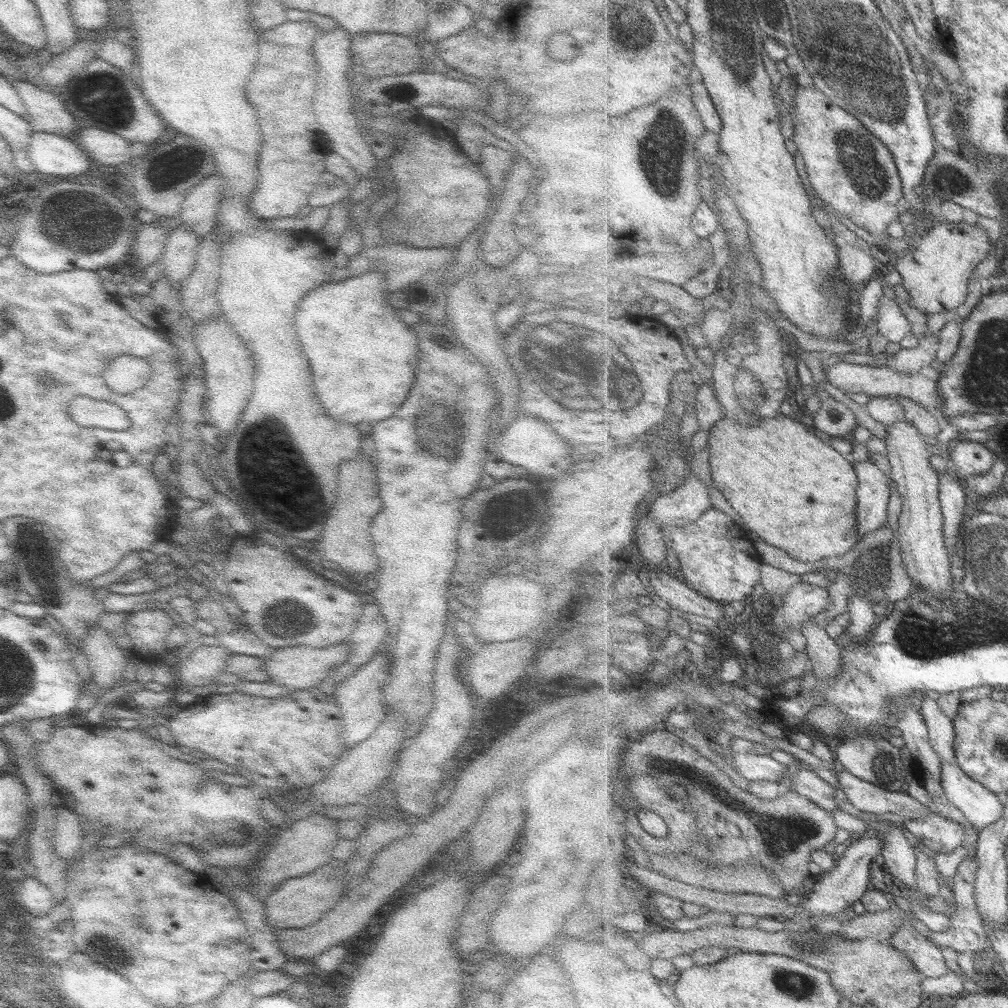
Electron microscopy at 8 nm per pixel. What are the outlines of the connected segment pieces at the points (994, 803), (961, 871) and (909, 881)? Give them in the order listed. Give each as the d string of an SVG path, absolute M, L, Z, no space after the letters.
M943 763L943 766L943 784L947 795L967 814L978 832L1002 819L1005 806L998 793L970 777L959 765Z
M970 856L962 863L955 876L955 887L953 892L957 900L957 911L952 916L953 925L950 929L942 933L934 934L934 941L941 948L952 948L958 953L968 952L979 954L981 951L991 948L991 938L985 925L984 917L980 912L977 897L977 872L979 871L979 862L976 858Z
M876 823L876 832L884 840L887 868L894 879L908 892L919 889L917 866L918 850L906 838L904 826L891 823Z

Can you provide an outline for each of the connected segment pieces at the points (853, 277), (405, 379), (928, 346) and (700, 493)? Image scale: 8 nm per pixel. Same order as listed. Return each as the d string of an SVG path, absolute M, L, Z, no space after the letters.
M842 243L839 251L840 272L844 280L856 285L874 279L880 266L870 250L864 250L854 244Z
M368 272L343 282L326 283L300 302L300 310L296 312L298 338L310 358L316 394L326 412L336 420L352 424L368 420L370 424L376 424L402 406L414 384L418 368L418 335L400 318L398 312L403 311L386 301L388 293L386 276Z
M928 330L919 338L917 348L902 349L895 354L893 362L888 365L892 370L916 374L924 368L934 366L934 362L939 358L941 336L938 332L932 333Z
M692 471L680 488L652 503L650 520L662 523L662 527L681 527L698 520L713 506L708 484Z

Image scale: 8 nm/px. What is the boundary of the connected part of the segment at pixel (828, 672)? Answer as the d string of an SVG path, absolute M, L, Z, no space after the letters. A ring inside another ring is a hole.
M808 619L803 626L803 633L809 640L807 654L809 668L814 671L822 682L832 680L843 667L843 648L828 635L826 628L814 619Z

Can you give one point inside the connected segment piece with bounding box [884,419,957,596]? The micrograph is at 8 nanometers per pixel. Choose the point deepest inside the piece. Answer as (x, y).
(922, 527)

